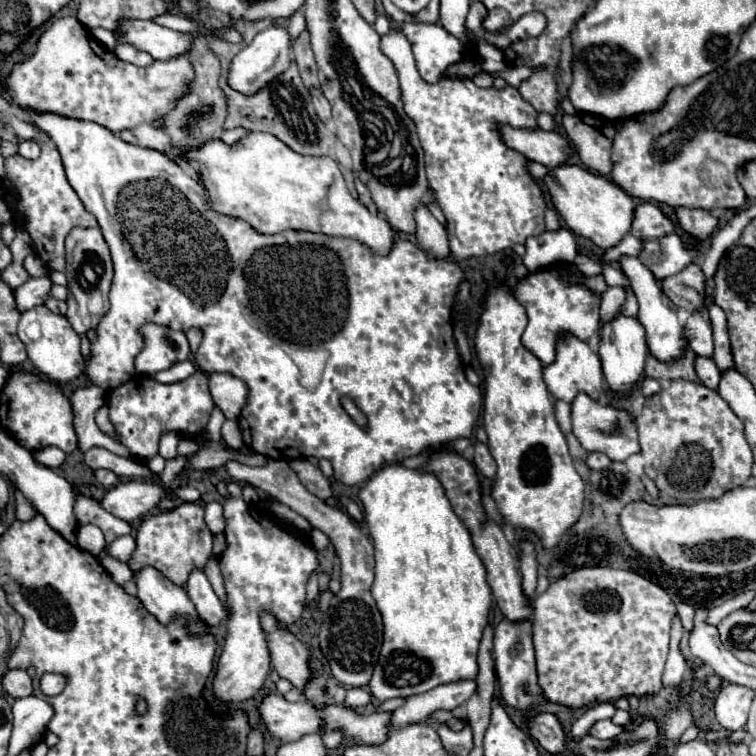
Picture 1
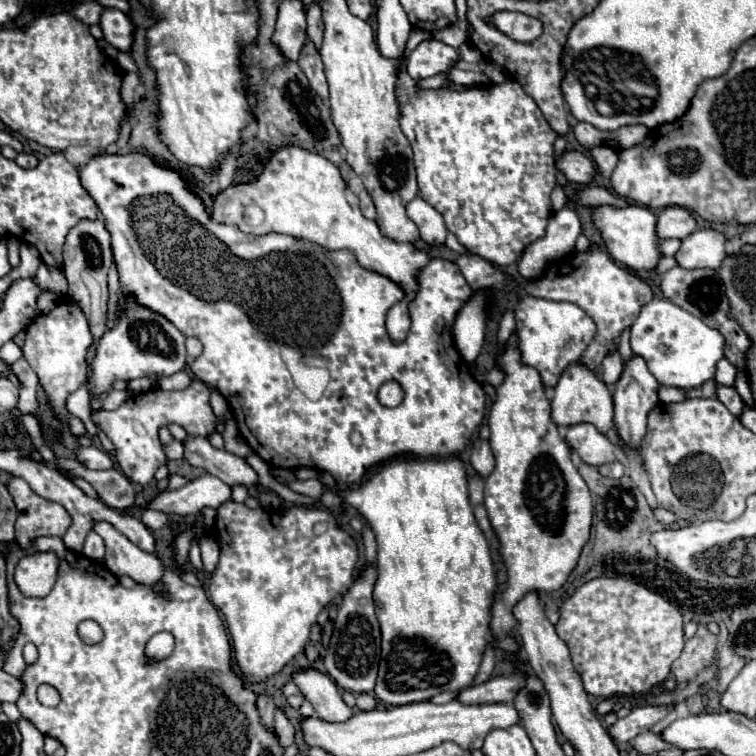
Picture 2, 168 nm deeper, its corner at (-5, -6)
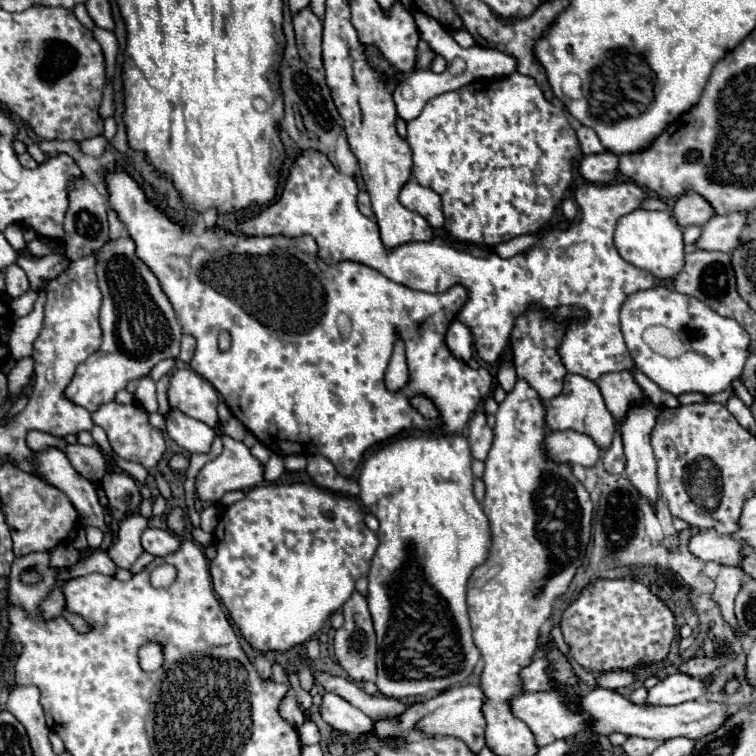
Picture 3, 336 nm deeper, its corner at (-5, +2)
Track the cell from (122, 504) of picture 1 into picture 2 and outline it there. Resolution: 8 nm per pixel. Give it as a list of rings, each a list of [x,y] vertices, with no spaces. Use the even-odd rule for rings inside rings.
[[[204,474],[190,480],[180,490],[162,492],[152,502],[148,502],[148,508],[162,510],[166,514],[188,516],[188,514],[198,514],[208,506],[220,508],[224,502],[230,500],[230,496],[232,496],[232,486],[228,486],[226,482],[222,482],[212,474]]]

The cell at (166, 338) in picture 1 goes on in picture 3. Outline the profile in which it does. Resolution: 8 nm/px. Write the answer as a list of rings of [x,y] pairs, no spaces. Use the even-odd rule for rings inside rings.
[[[128,236],[108,240],[96,254],[96,276],[102,292],[100,328],[102,344],[98,352],[82,362],[66,388],[66,396],[94,412],[98,406],[112,402],[114,394],[130,380],[148,376],[148,372],[166,358],[178,358],[182,326],[174,314],[170,300],[164,296],[156,276],[134,254],[134,242]]]

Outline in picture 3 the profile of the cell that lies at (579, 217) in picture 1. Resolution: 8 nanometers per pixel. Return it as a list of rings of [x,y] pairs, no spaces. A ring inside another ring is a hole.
[[[636,208],[634,212],[622,216],[616,224],[614,244],[618,248],[618,254],[626,262],[630,262],[642,270],[648,270],[656,278],[674,278],[684,266],[682,228],[676,224],[676,220],[672,218],[672,214],[668,210]]]

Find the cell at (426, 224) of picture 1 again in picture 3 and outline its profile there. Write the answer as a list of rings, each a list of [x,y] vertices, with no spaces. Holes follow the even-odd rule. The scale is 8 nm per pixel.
[[[410,180],[402,188],[400,204],[404,208],[408,208],[408,210],[418,212],[432,228],[442,228],[444,226],[444,214],[442,214],[440,196],[434,190],[420,186],[418,182]]]

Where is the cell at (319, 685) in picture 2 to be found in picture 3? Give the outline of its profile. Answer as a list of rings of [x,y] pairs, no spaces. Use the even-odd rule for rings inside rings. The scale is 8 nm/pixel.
[[[334,692],[322,694],[320,714],[334,730],[340,730],[346,734],[356,736],[356,734],[364,734],[364,732],[372,730],[372,720]]]

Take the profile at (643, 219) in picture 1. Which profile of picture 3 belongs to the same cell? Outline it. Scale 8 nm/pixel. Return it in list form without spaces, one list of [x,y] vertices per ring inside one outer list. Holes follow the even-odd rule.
[[[686,192],[674,202],[672,216],[676,218],[678,226],[682,226],[682,228],[690,226],[690,224],[704,226],[714,216],[714,210],[700,194]]]

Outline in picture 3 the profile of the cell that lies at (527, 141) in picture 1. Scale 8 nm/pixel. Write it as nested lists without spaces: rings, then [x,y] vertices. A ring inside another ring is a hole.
[[[602,152],[602,154],[590,154],[582,156],[580,160],[580,174],[594,184],[604,184],[612,182],[618,172],[618,156],[612,152]]]

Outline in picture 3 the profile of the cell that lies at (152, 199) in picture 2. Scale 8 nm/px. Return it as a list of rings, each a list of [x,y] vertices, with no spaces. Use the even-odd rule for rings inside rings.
[[[116,166],[114,170],[106,170],[104,172],[104,182],[106,182],[106,190],[108,190],[110,208],[118,214],[120,222],[126,226],[128,236],[134,240],[138,258],[158,278],[164,294],[168,296],[168,300],[172,302],[172,306],[176,310],[176,316],[178,316],[178,320],[182,324],[184,334],[192,334],[196,338],[196,352],[194,352],[194,356],[190,360],[190,368],[194,372],[198,372],[202,378],[206,378],[220,392],[220,396],[224,398],[224,402],[232,410],[232,414],[266,448],[270,448],[274,454],[280,454],[280,456],[290,456],[290,454],[312,456],[312,454],[320,454],[320,456],[328,458],[342,476],[352,476],[354,470],[358,468],[364,452],[370,446],[374,446],[378,442],[384,442],[384,440],[388,440],[388,438],[392,438],[392,436],[396,436],[400,432],[406,432],[406,430],[422,430],[422,432],[424,430],[432,430],[432,432],[442,432],[442,434],[462,434],[466,424],[468,424],[468,420],[470,420],[470,416],[472,416],[472,412],[478,406],[478,400],[482,402],[490,394],[490,388],[492,388],[490,372],[486,368],[474,370],[466,362],[454,358],[452,352],[446,348],[446,342],[444,342],[444,336],[446,336],[446,330],[448,330],[450,322],[456,318],[456,314],[460,312],[460,308],[468,300],[468,292],[466,292],[466,288],[462,284],[454,284],[446,292],[440,292],[440,294],[428,294],[428,292],[418,292],[418,290],[406,288],[402,284],[390,282],[378,270],[374,270],[370,266],[364,266],[364,264],[358,264],[358,262],[338,262],[334,266],[328,266],[324,260],[318,258],[318,264],[316,264],[316,260],[312,256],[318,254],[318,246],[316,246],[316,240],[312,236],[300,236],[300,238],[296,238],[296,242],[294,242],[294,238],[286,238],[286,236],[248,236],[248,238],[244,238],[244,236],[236,236],[236,234],[226,232],[220,226],[214,226],[214,230],[204,228],[202,234],[196,234],[190,228],[184,228],[180,222],[174,222],[172,218],[168,218],[164,210],[160,210],[156,204],[152,204],[148,200],[146,192],[144,192],[144,188],[122,166]],[[304,252],[308,252],[308,254],[304,254]],[[318,270],[322,270],[322,278],[316,274]],[[396,328],[398,328],[398,332],[400,332],[400,336],[404,338],[404,344],[406,344],[408,384],[406,384],[404,390],[392,394],[384,386],[384,372],[386,372],[386,366],[388,366],[390,356],[392,356],[392,348],[394,348],[394,340],[396,340],[396,336],[394,336]],[[220,330],[228,330],[230,336],[232,336],[232,346],[226,352],[220,352],[220,348],[218,348]],[[418,392],[422,392],[422,396],[430,396],[430,400],[434,400],[434,406],[440,412],[440,416],[436,420],[424,418],[410,404],[410,396],[418,396]]]

